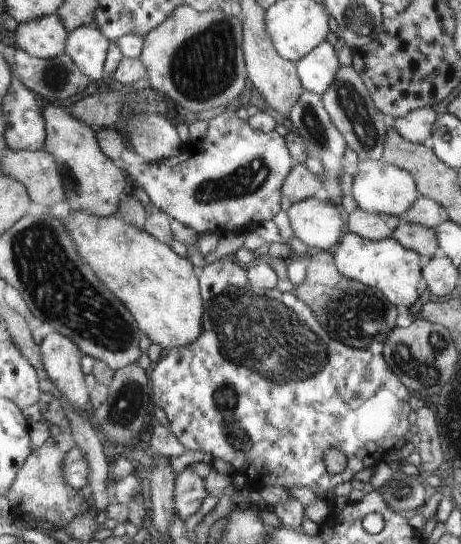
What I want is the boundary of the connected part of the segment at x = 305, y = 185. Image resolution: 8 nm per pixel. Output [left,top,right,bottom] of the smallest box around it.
[281,164,323,211]

